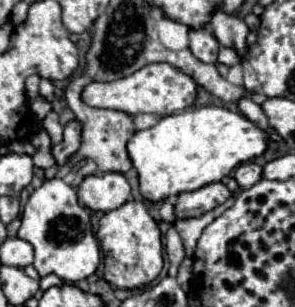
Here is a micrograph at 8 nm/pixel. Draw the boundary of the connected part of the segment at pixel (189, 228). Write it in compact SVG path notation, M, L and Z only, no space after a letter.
M229 198L229 200L227 200L225 204L221 204L221 206L217 206L217 208L209 210L209 212L205 212L203 216L183 218L183 220L177 220L177 222L173 224L173 226L177 228L181 240L183 240L183 246L185 246L185 254L187 254L187 256L193 256L195 246L197 246L197 240L199 240L203 228L205 228L207 224L211 224L219 214L223 214L231 204L233 204L233 198Z

